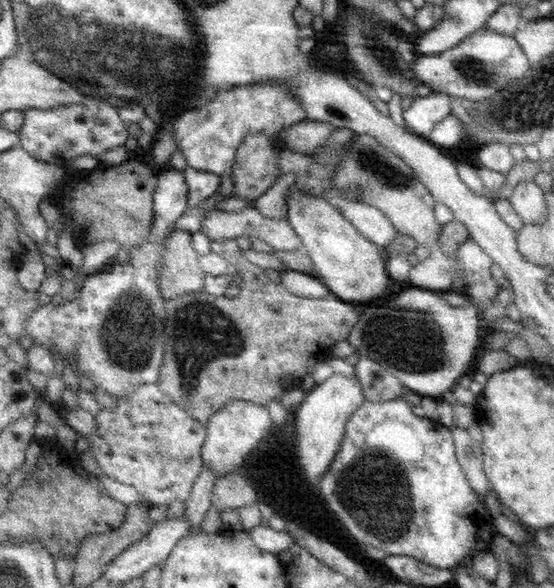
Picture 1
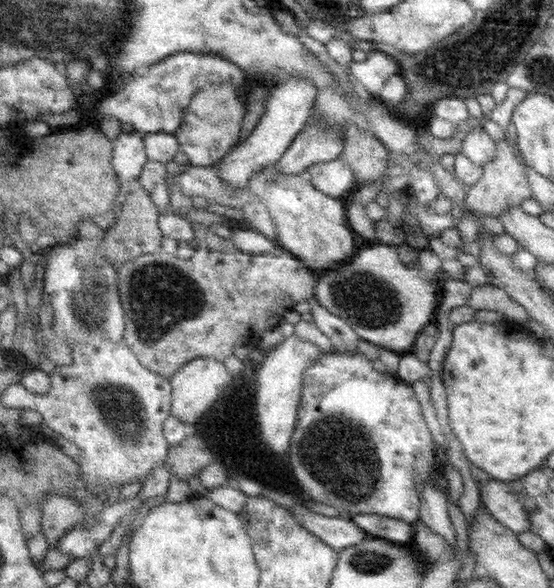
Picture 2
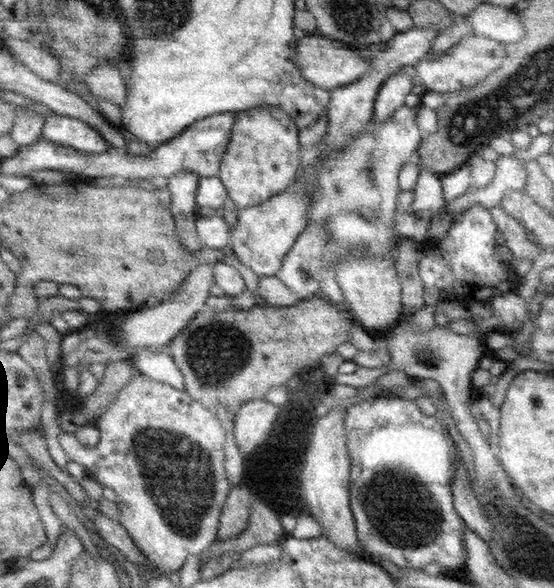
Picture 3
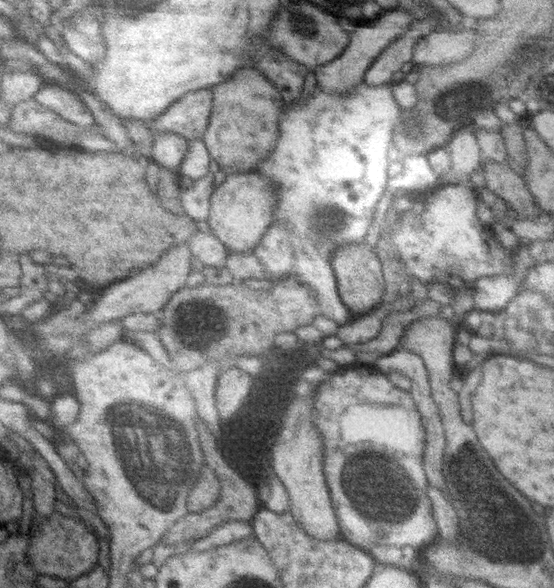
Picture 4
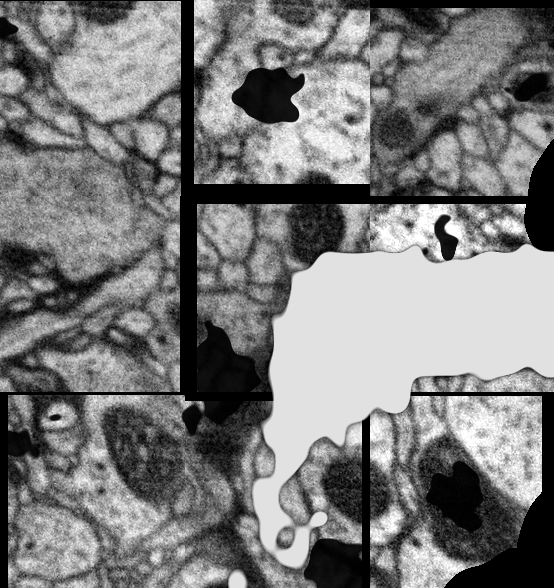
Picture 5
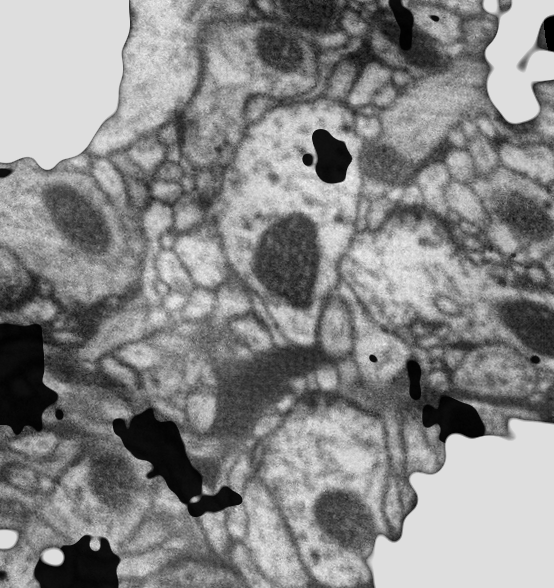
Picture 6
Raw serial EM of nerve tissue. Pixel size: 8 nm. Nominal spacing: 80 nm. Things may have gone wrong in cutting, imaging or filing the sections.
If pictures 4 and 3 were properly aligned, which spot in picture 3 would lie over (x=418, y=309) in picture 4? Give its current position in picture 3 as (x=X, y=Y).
(x=436, y=333)

